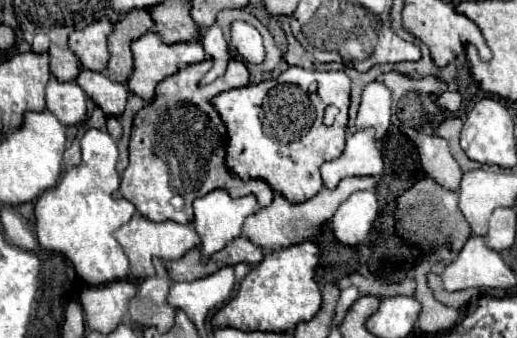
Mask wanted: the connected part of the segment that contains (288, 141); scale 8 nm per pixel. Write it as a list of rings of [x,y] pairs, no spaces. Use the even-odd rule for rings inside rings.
[[[290,67],[280,77],[248,85],[240,89],[228,89],[212,99],[216,111],[228,127],[228,153],[226,165],[240,179],[262,179],[274,191],[284,195],[290,203],[302,203],[314,197],[324,185],[320,177],[320,165],[332,161],[344,151],[344,135],[348,123],[348,105],[350,105],[350,79],[344,71],[308,71],[302,67]],[[328,105],[340,107],[336,121],[324,125],[324,111]]]

